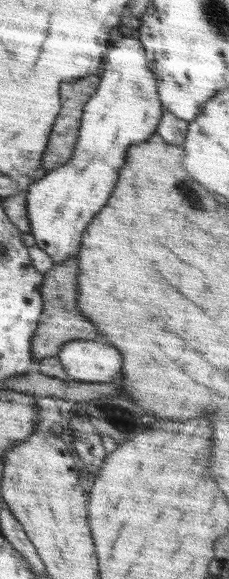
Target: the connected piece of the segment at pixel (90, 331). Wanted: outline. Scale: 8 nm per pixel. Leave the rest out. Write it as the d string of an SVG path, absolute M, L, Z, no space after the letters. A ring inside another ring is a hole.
M72 256L64 262L54 264L45 274L42 281L42 300L44 311L40 315L40 323L32 335L32 359L40 361L45 357L54 357L60 353L61 347L74 340L94 340L100 332L92 320L76 307L76 277L79 273L78 258Z

